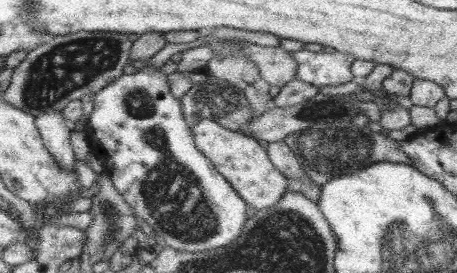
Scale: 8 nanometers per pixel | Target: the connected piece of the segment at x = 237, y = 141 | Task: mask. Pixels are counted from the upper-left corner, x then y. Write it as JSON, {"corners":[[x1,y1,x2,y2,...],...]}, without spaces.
{"corners":[[210,118,191,124,190,129,199,152,213,163,215,170,223,175,250,208,261,211,275,207,288,191,288,178,274,167,261,141,245,135,241,130,225,128]]}

